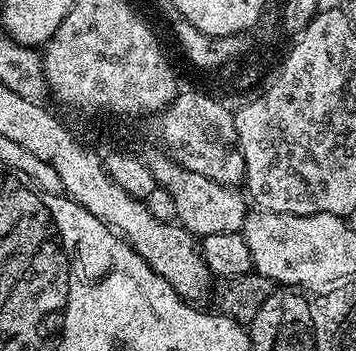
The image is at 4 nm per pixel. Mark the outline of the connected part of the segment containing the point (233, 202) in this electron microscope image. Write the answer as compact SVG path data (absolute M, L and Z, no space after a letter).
M166 157L150 160L149 166L156 184L169 189L173 205L177 205L175 219L180 227L196 237L226 231L242 232L243 223L249 214L249 203L242 194L238 195L238 190L225 188L217 181L209 181L201 177L201 173L193 173Z

